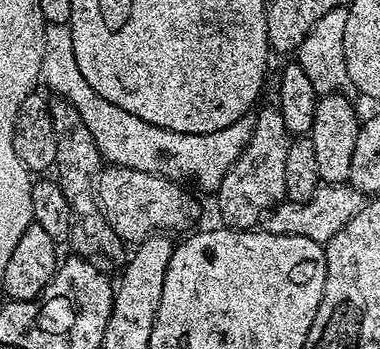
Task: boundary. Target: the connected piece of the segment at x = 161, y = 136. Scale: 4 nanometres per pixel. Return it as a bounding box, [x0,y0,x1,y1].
[41,23,253,181]

